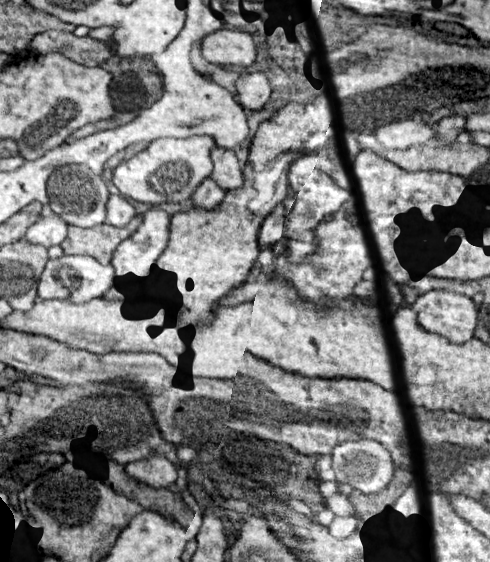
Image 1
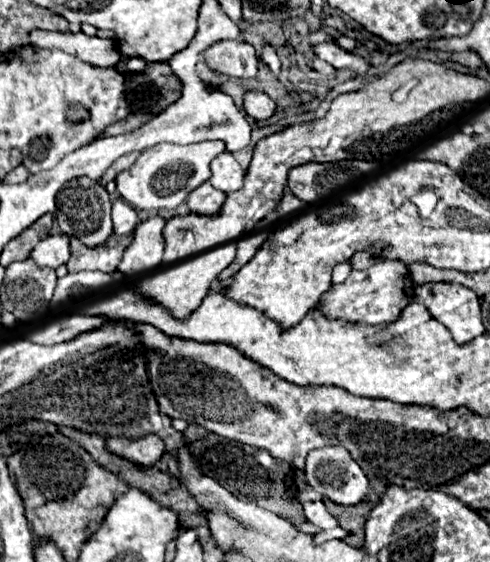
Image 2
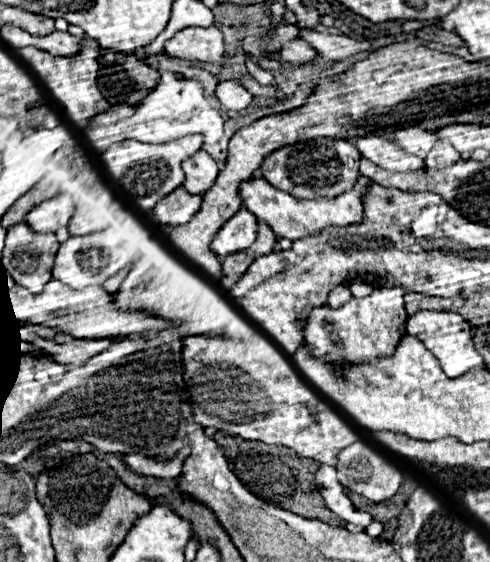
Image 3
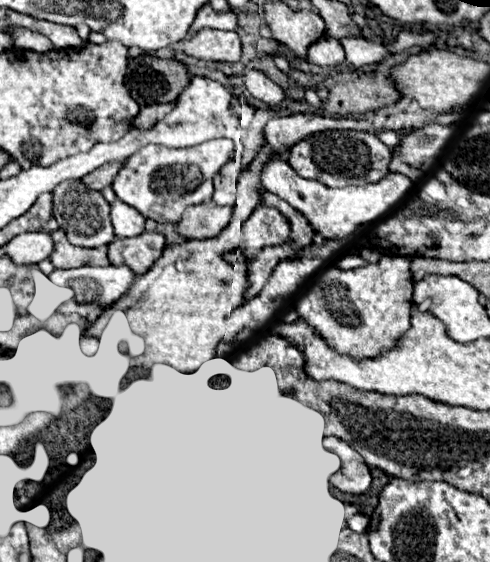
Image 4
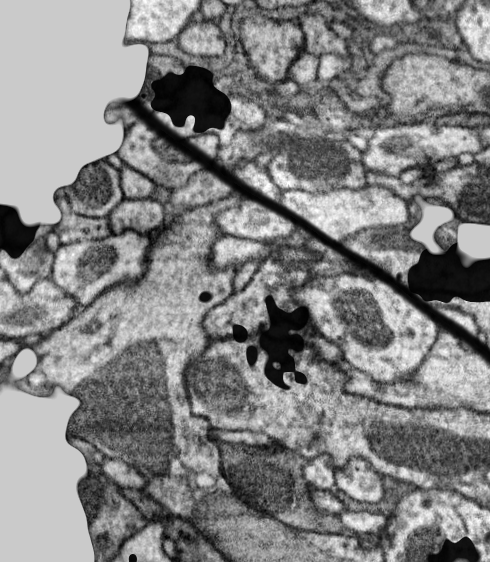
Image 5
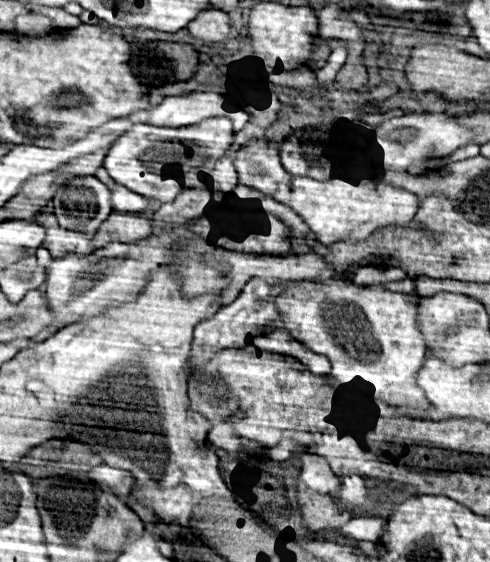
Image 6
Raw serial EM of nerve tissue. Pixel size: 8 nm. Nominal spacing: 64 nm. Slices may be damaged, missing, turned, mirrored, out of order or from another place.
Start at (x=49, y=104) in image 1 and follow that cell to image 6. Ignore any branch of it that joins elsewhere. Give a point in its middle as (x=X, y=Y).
(x=49, y=91)

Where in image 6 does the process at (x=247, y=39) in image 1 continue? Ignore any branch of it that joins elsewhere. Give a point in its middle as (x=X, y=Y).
(x=213, y=25)

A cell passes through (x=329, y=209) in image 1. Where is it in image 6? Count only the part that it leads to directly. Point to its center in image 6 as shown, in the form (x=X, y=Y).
(x=337, y=209)

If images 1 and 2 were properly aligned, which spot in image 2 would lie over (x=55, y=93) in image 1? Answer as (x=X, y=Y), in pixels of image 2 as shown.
(x=60, y=95)

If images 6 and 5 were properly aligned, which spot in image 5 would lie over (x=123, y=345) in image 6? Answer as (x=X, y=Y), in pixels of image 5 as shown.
(x=129, y=338)

